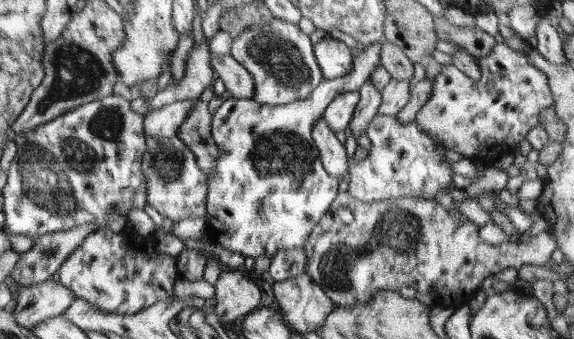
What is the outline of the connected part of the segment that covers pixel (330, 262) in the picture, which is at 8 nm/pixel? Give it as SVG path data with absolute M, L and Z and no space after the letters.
M343 192L334 200L332 208L326 212L317 228L313 229L308 242L303 246L307 255L306 273L313 276L313 280L325 288L325 292L329 292L337 307L370 302L377 290L399 291L401 286L411 286L431 296L436 306L458 309L469 305L487 276L495 275L505 268L519 269L525 264L547 266L558 255L556 240L549 231L541 232L525 246L507 240L492 245L479 240L477 232L479 228L475 228L475 222L469 222L465 215L461 215L459 232L457 214L453 214L453 210L446 210L435 199L405 197L367 205L348 192Z

